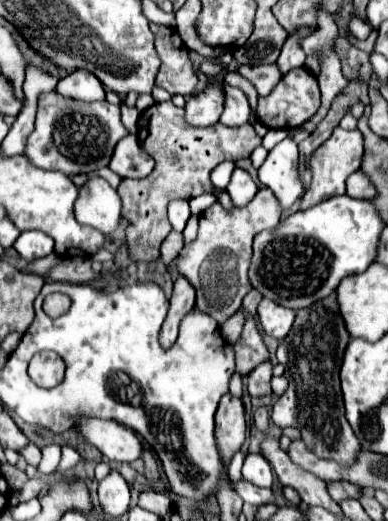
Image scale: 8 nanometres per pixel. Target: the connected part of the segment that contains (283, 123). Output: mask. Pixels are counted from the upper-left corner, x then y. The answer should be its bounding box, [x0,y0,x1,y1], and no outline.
[255,67,321,129]

